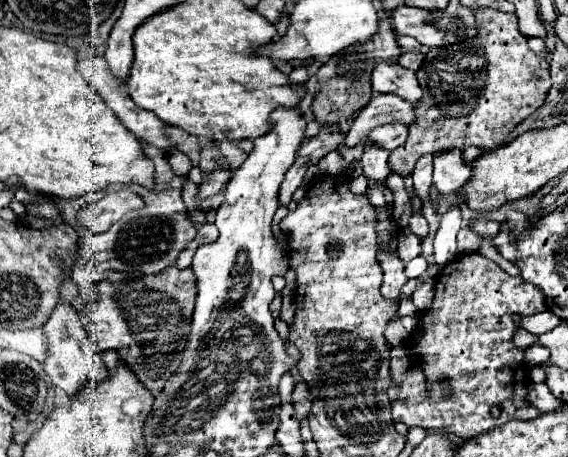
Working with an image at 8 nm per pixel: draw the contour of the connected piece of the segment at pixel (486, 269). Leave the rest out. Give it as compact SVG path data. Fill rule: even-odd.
M471 252L449 262L439 270L433 304L427 312L419 314L419 326L409 342L411 356L421 358L413 358L415 368L405 382L389 388L393 420L403 422L407 428L435 428L447 434L475 438L511 418L527 420L539 416L541 410L531 408L525 398L528 392L525 368L515 369L521 366L523 350L515 348L511 338L519 328L513 320L515 314L525 316L543 310L547 306L537 286L523 282L521 276L509 276L485 256ZM443 380L449 380L449 394L441 388ZM461 392L469 396L459 396ZM491 406L501 408L499 418L489 414Z

